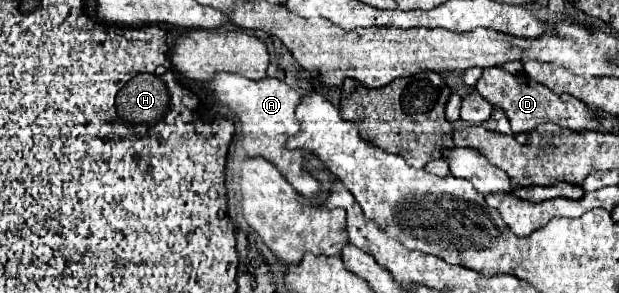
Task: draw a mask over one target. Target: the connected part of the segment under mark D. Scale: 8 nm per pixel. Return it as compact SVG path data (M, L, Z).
M486 68L480 82L476 84L476 92L480 86L480 96L484 96L490 104L500 106L512 126L512 132L530 132L532 128L536 128L538 124L546 124L546 122L554 122L558 126L570 128L570 130L596 130L600 126L598 116L594 114L592 108L588 108L584 102L576 100L574 96L566 96L566 94L554 94L550 92L546 86L538 84L536 80L532 80L526 74L506 74L502 68Z

